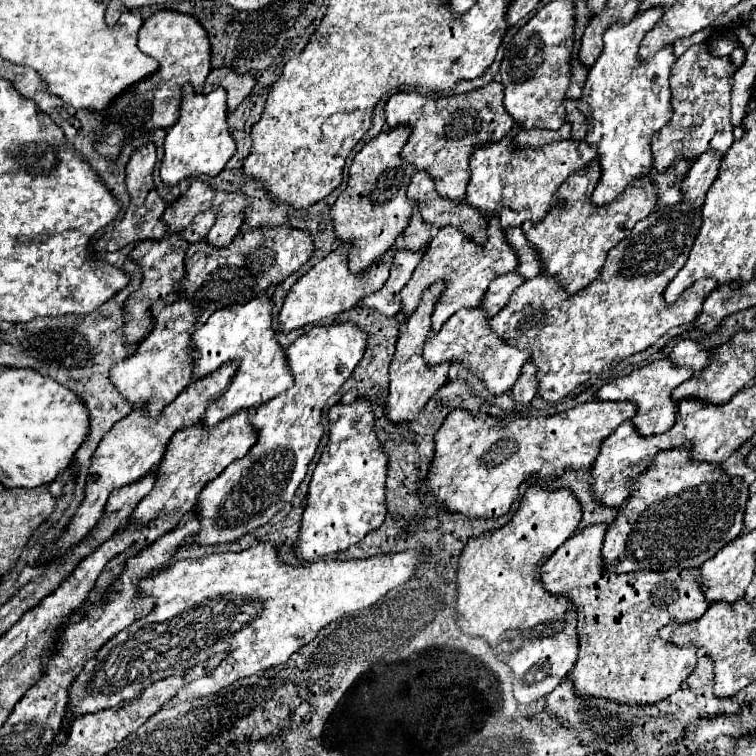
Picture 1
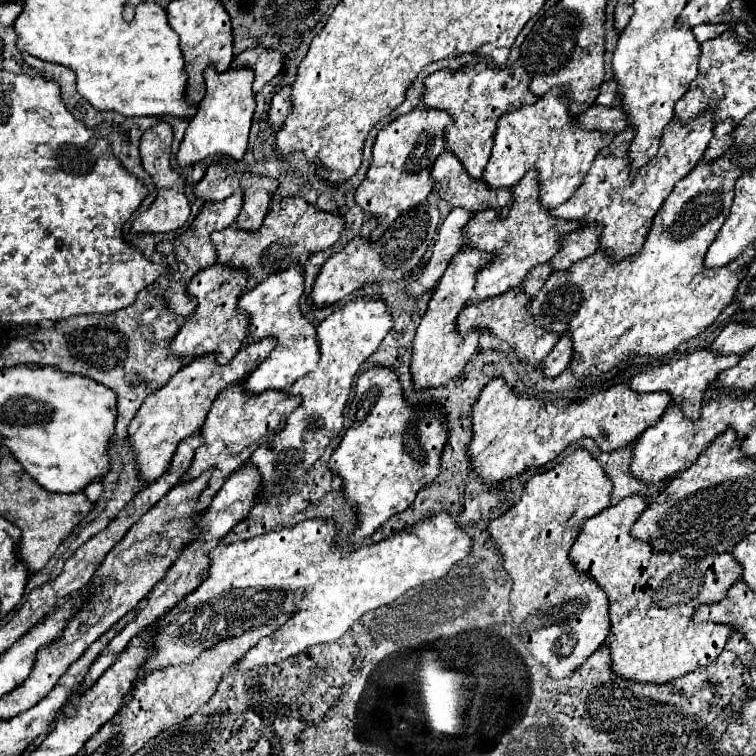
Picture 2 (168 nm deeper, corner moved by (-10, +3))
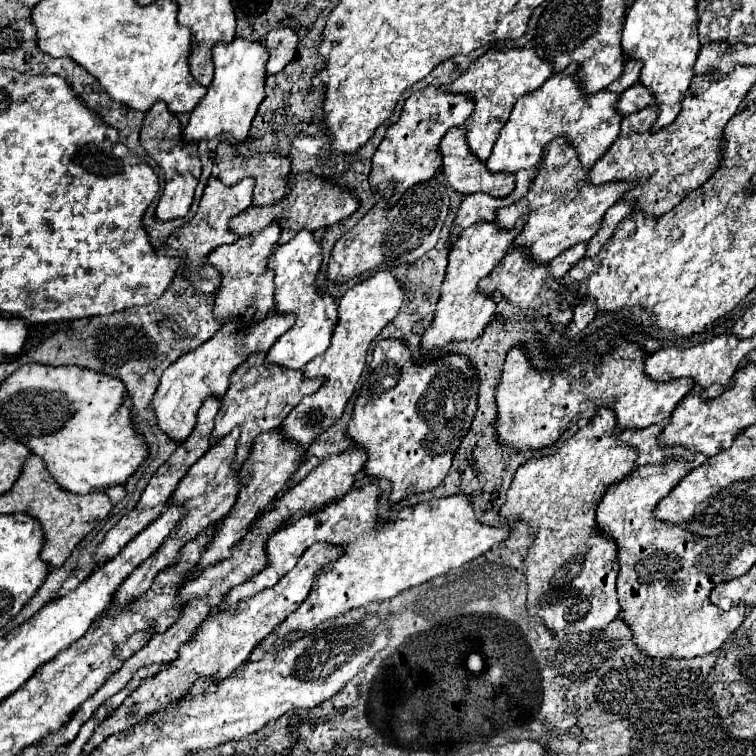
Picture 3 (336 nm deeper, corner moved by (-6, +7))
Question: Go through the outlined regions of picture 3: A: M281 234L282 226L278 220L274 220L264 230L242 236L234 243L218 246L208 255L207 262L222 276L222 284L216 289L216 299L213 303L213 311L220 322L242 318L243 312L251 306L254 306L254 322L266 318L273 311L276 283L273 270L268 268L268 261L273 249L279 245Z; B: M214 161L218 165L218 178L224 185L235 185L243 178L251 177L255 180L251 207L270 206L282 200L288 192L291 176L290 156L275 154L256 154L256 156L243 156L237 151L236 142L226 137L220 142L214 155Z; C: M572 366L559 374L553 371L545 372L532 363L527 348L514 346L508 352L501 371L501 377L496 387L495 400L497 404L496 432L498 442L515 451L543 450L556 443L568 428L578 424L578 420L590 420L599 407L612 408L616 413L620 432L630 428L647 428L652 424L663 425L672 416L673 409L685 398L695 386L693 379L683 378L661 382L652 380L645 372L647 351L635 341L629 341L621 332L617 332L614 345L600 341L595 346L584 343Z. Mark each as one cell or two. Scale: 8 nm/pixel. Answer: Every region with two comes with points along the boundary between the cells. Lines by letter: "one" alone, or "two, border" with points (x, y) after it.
A: one
B: one
C: one

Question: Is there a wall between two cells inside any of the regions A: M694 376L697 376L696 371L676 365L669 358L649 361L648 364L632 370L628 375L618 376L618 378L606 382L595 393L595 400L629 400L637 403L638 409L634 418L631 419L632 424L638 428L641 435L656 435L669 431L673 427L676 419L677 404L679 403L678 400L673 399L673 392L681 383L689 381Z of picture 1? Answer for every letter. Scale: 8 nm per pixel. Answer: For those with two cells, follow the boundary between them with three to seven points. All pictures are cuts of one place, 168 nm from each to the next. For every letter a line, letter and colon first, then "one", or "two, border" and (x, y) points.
A: one

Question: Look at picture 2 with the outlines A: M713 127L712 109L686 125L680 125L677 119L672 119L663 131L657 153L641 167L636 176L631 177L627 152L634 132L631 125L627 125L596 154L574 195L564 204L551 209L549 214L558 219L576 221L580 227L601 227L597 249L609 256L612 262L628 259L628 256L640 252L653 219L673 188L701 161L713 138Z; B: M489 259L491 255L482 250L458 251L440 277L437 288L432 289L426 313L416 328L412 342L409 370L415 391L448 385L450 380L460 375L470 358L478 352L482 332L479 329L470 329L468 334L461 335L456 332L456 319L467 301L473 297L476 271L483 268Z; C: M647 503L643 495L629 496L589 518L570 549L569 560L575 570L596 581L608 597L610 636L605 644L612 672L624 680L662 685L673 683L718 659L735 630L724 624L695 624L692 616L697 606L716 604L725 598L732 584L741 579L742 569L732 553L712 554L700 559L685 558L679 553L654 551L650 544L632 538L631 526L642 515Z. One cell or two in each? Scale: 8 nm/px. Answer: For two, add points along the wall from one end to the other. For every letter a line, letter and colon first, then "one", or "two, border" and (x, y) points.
A: one
B: one
C: one

